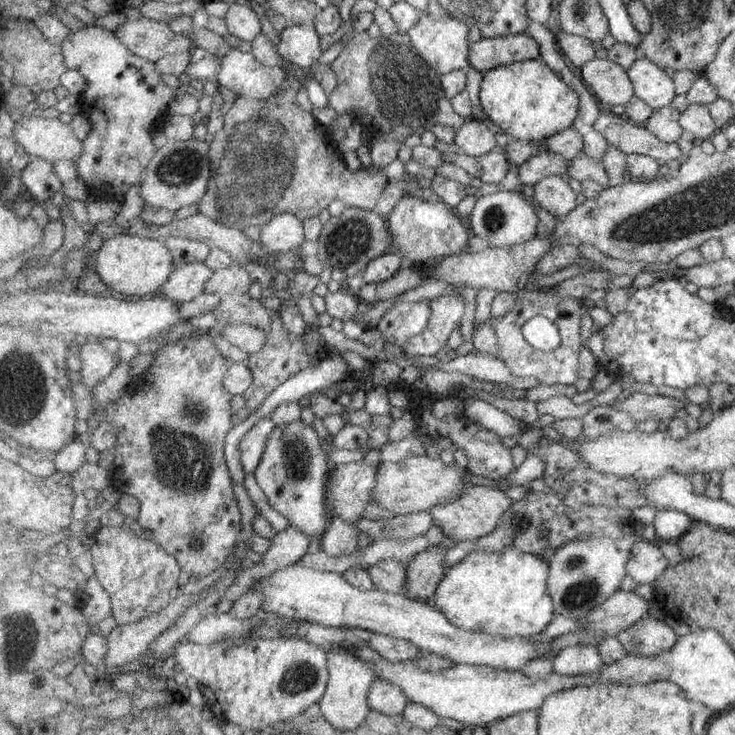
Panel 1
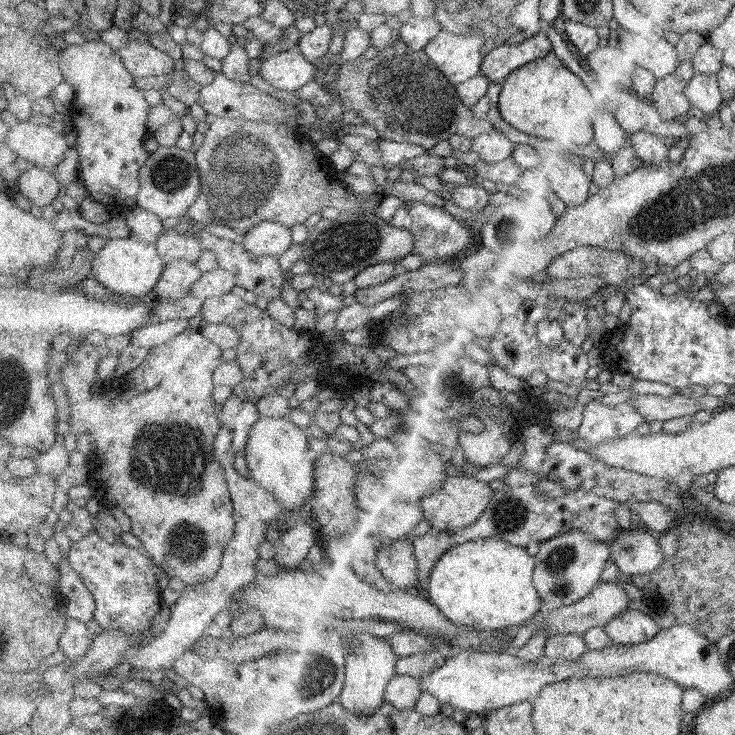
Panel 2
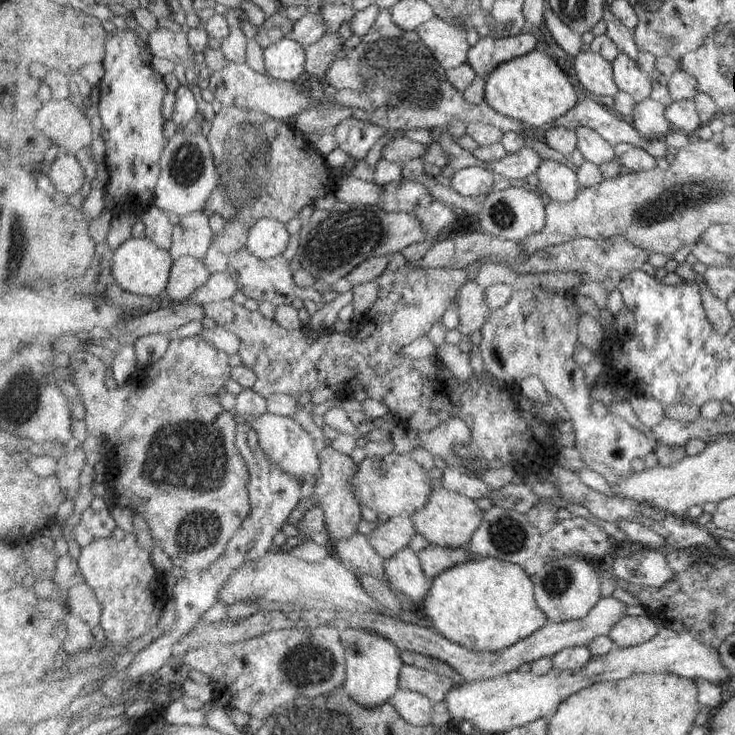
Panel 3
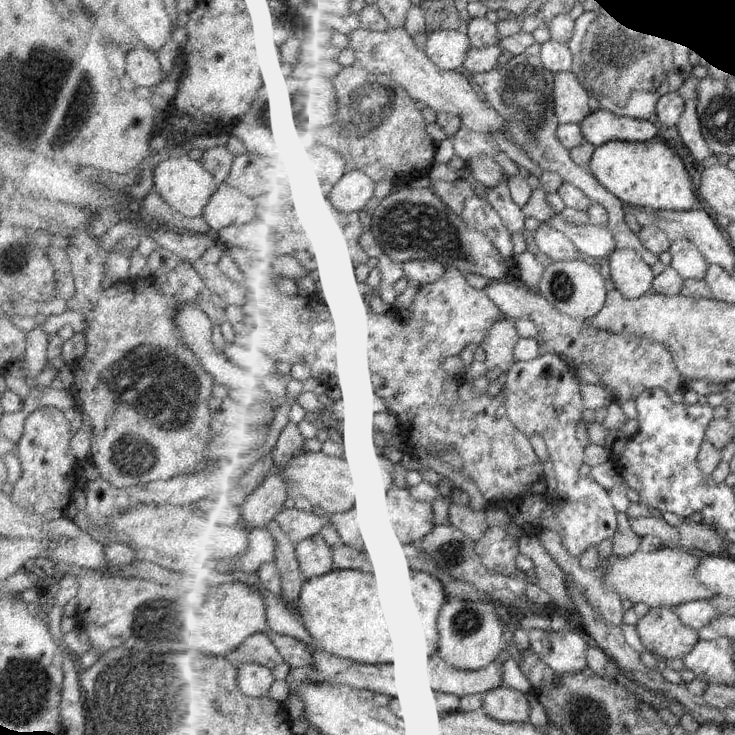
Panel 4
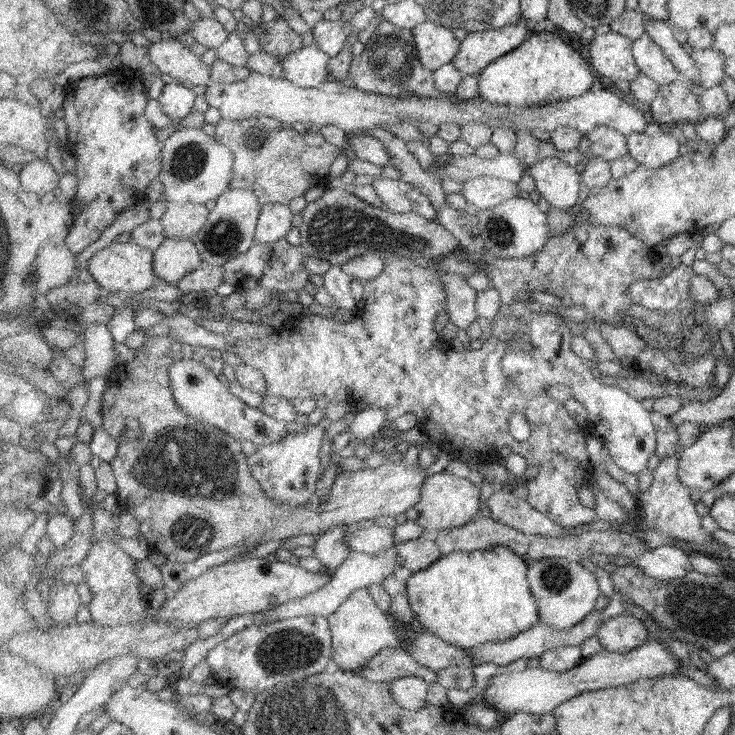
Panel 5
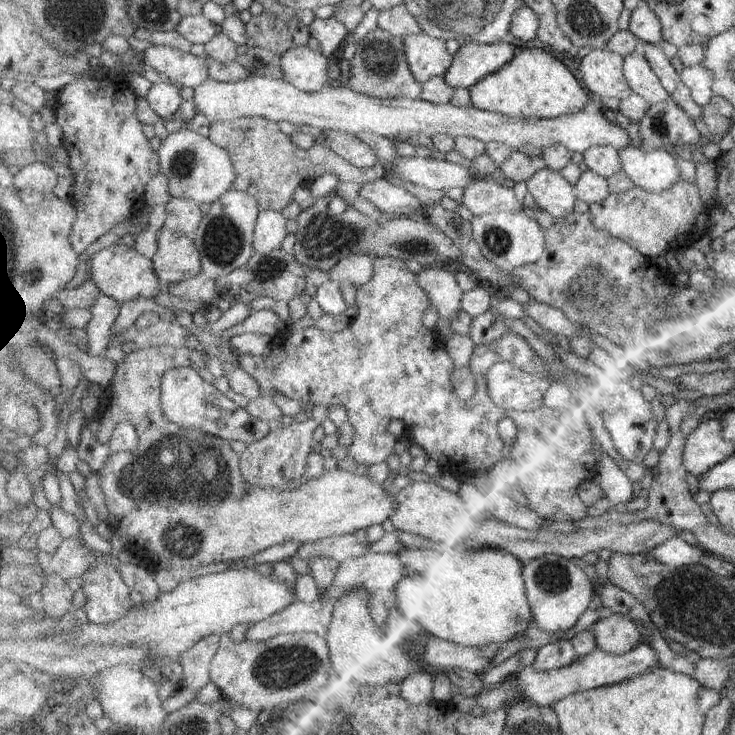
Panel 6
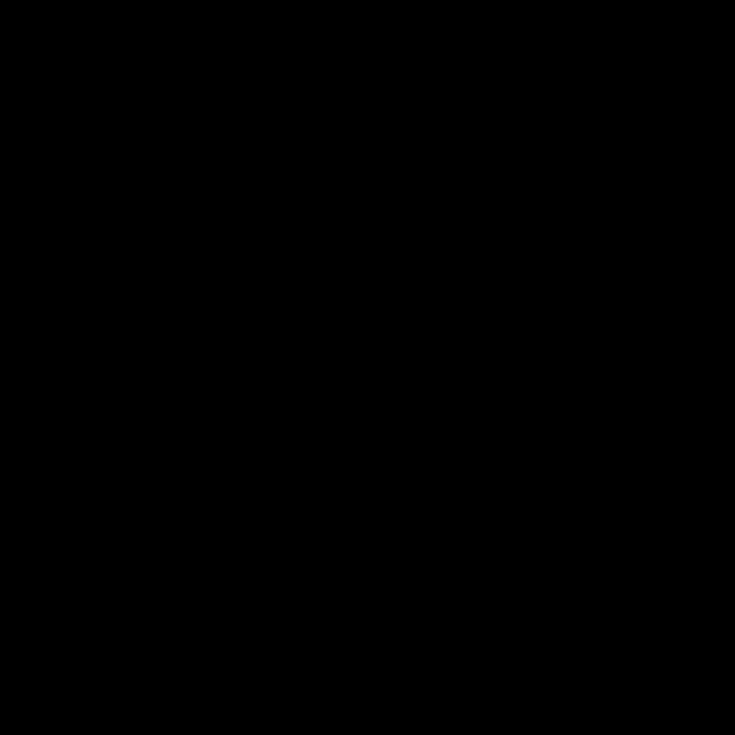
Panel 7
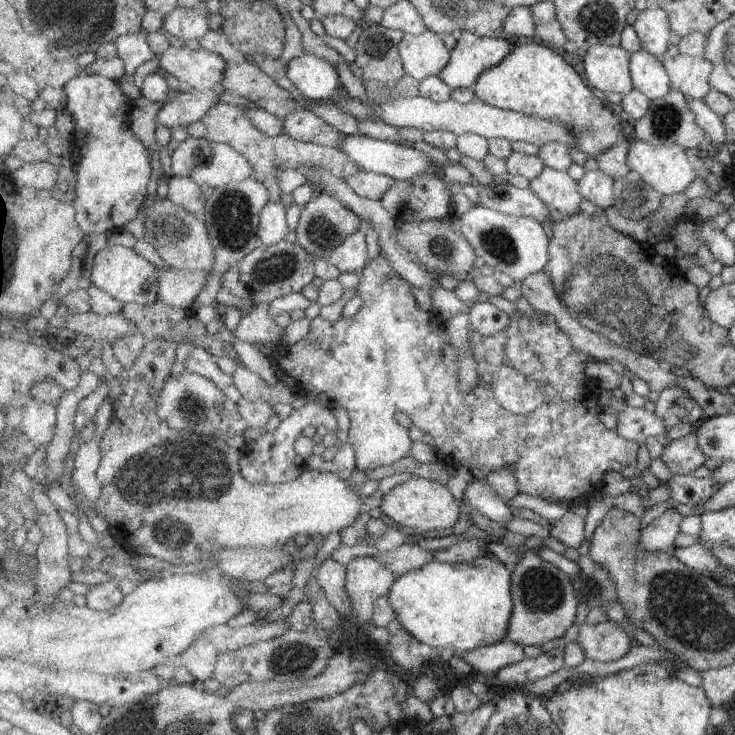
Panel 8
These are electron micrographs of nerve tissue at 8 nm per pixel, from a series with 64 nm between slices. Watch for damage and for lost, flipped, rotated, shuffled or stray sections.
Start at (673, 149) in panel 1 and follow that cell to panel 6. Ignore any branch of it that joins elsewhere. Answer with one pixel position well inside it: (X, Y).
(333, 108)

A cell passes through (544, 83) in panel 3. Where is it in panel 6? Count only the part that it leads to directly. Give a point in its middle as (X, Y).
(536, 85)

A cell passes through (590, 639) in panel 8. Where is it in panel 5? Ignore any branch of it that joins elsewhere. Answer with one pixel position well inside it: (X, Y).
(624, 634)

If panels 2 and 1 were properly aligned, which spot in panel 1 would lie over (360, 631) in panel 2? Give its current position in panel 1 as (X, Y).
(343, 633)

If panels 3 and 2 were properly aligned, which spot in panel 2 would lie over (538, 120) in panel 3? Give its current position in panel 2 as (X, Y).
(548, 129)

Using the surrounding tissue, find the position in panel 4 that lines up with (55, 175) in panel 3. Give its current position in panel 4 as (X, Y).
(130, 64)

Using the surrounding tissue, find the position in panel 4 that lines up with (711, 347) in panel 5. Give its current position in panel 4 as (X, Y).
(698, 482)

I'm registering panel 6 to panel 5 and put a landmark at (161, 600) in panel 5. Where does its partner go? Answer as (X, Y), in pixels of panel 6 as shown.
(159, 610)

